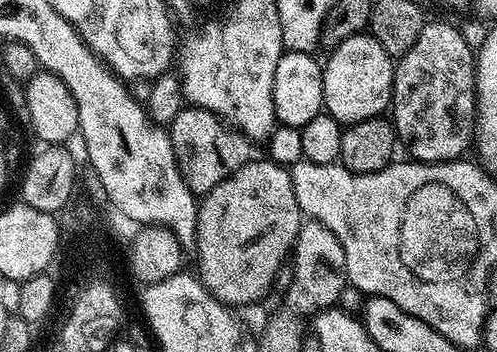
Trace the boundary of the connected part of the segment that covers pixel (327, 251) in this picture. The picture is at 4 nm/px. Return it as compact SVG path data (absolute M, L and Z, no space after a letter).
M302 221L298 236L293 242L291 263L294 279L289 290L284 291L283 298L289 306L302 310L306 316L312 316L318 310L327 310L338 305L340 293L347 285L345 277L345 257L343 244L322 222Z

